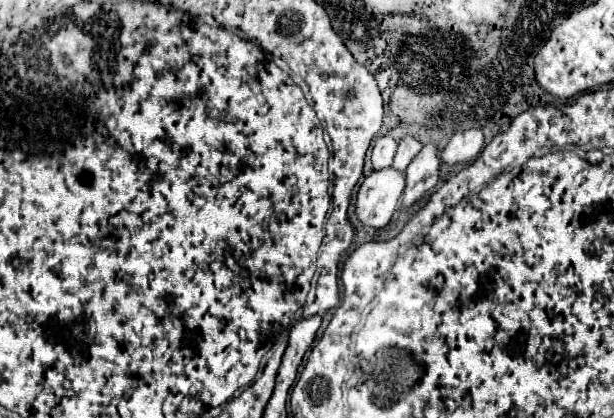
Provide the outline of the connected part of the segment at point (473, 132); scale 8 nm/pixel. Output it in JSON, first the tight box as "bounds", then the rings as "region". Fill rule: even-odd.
{"bounds":[441,129,483,165],"region":[[[467,129],[467,131],[457,131],[447,147],[441,151],[441,159],[449,165],[459,165],[459,163],[469,163],[473,161],[481,149],[483,149],[483,133],[479,129]]]}

